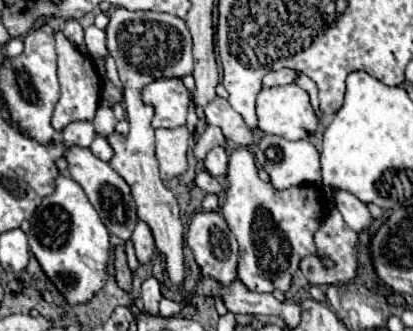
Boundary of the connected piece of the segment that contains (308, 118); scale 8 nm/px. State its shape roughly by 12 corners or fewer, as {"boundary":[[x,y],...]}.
{"boundary":[[298,84],[258,94],[258,128],[286,140],[310,138],[318,116]]}

